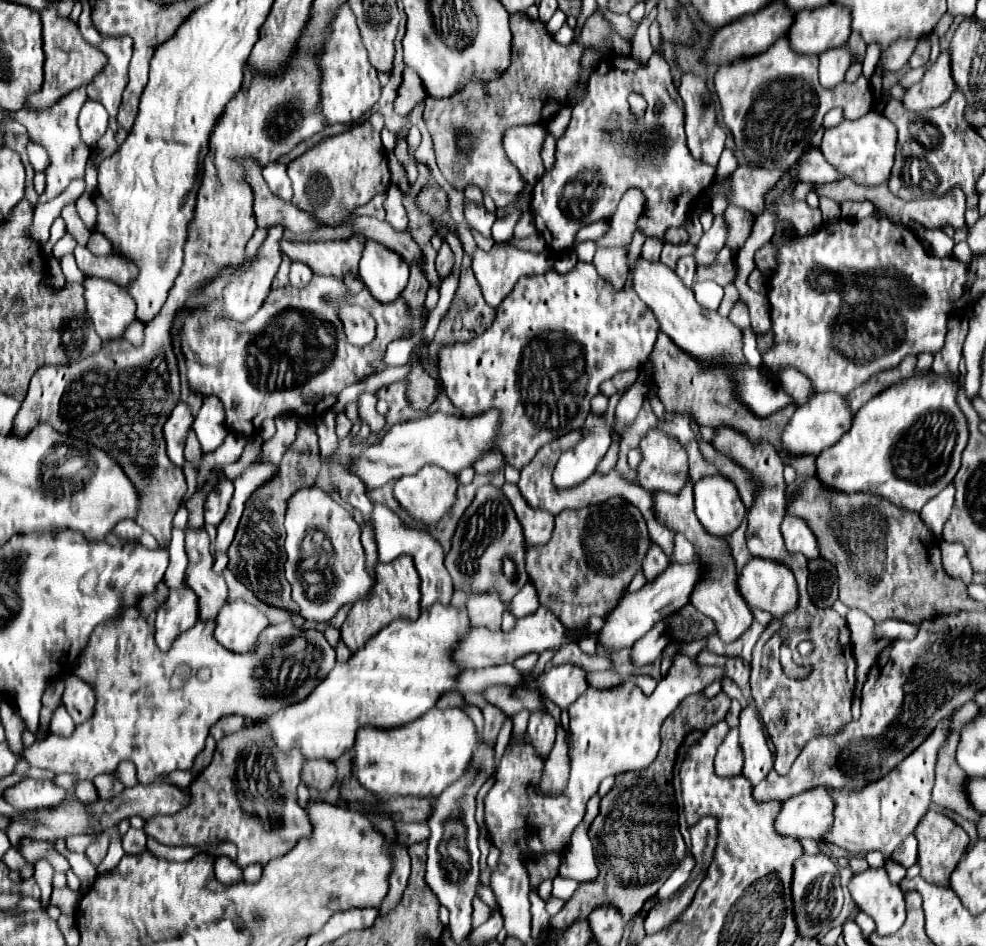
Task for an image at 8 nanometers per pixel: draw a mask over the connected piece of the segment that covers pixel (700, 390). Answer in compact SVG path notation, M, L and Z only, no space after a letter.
M659 332L653 352L649 354L649 362L653 366L653 378L657 384L657 396L663 402L665 410L671 414L685 414L699 426L733 426L749 436L749 440L765 438L777 448L777 440L787 420L793 416L795 404L785 406L785 410L777 410L769 418L757 418L749 414L737 398L733 398L733 382L729 382L729 374L725 370L717 370L717 366L701 366L701 362L693 362L667 334Z

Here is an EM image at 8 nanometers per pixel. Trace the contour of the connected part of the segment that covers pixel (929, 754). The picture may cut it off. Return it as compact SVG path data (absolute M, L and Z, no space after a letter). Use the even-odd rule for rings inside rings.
M951 716L925 738L925 742L913 750L901 764L897 764L889 774L871 782L863 790L833 790L835 800L835 822L825 834L825 840L847 848L851 854L867 854L871 850L881 850L885 856L891 856L907 834L911 834L917 822L925 816L931 804L931 788L935 782L935 762L939 748L949 736Z

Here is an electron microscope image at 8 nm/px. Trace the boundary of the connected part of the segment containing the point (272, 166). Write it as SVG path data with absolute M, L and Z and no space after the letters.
M269 162L269 166L263 168L263 178L275 196L281 200L291 200L291 180L287 176L287 168L281 162Z

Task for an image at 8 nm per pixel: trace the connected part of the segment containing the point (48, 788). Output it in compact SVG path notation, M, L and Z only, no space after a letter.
M25 778L19 784L7 788L3 792L3 798L19 812L21 810L41 810L41 808L61 804L65 798L65 790L55 786L51 780Z

